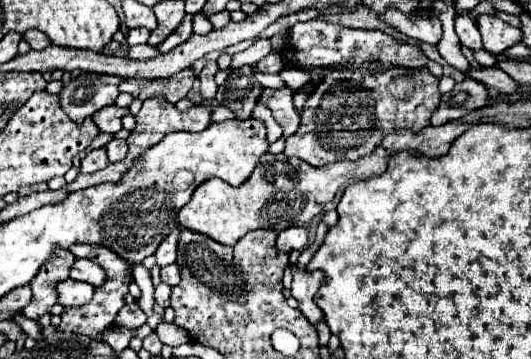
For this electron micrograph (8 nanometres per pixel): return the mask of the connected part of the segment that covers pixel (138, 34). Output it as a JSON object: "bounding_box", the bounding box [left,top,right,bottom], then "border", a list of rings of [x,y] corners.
{"bounding_box":[126,28,150,46],"border":[[[134,28],[134,30],[130,30],[130,34],[128,34],[126,40],[128,40],[130,46],[136,46],[136,44],[146,44],[148,36],[150,36],[150,30],[146,30],[146,28]]]}

